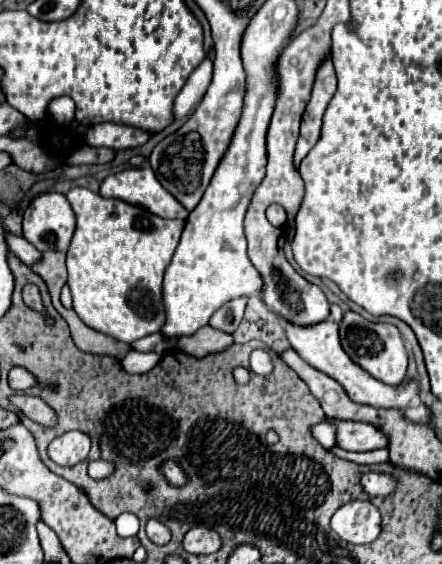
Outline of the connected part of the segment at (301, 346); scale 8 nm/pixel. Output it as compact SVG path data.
M322 320L322 324L312 324L310 328L300 328L298 324L290 324L284 322L284 330L286 336L290 340L290 346L314 368L322 370L324 374L328 374L330 378L334 378L350 396L350 400L358 402L358 404L368 404L368 406L378 406L378 408L394 408L394 410L404 410L410 400L414 400L420 394L420 386L416 380L408 380L402 382L398 386L390 386L390 384L382 384L380 380L374 380L370 374L364 374L364 368L360 368L358 364L354 364L348 354L342 350L340 346L340 338L338 338L338 324L334 320Z

